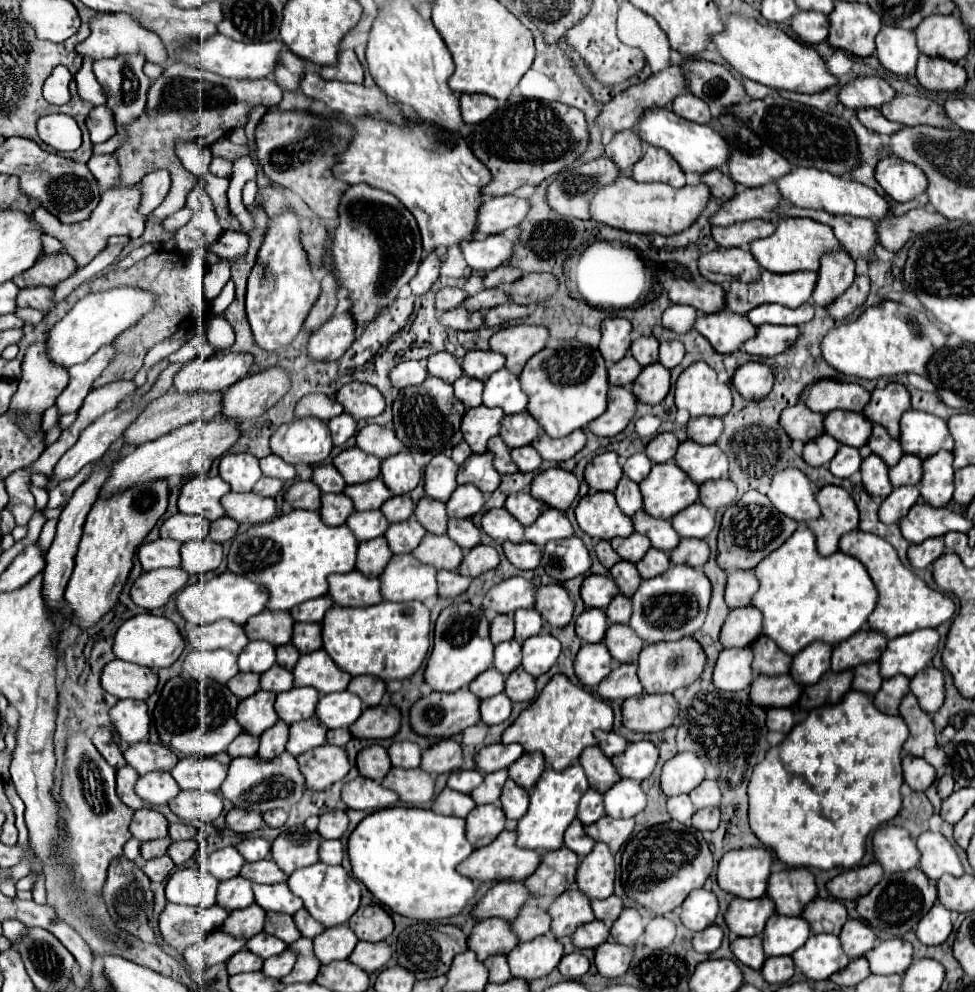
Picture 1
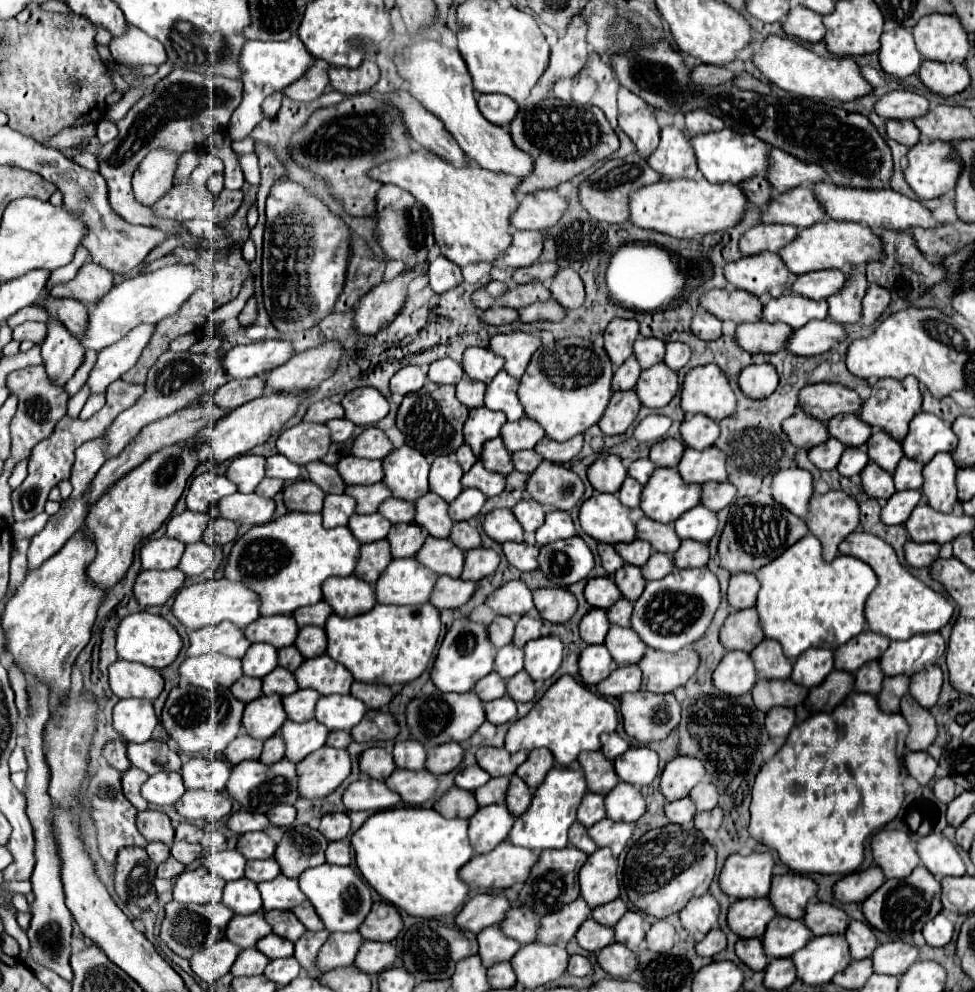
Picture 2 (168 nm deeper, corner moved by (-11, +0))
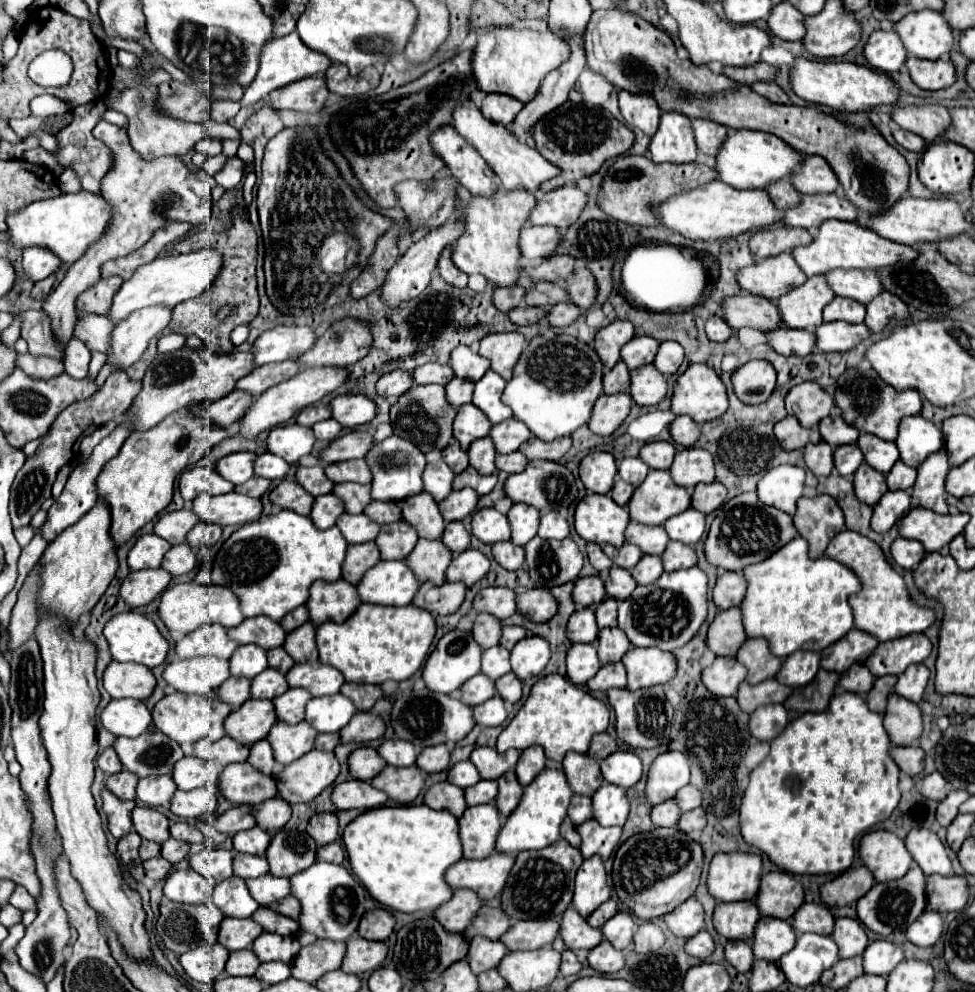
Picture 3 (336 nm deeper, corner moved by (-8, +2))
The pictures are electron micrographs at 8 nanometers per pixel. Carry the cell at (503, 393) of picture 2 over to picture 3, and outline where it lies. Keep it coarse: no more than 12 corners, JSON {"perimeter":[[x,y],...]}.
{"perimeter":[[488,370],[476,384],[472,404],[492,424],[512,418],[502,404],[506,380]]}

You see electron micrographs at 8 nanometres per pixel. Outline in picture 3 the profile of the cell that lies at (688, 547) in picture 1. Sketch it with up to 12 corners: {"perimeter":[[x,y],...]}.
{"perimeter":[[668,542],[662,554],[666,572],[696,566],[692,546]]}

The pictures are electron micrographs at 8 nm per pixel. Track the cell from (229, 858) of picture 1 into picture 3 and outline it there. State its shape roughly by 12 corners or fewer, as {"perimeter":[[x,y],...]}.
{"perimeter":[[204,848],[190,854],[190,868],[222,882],[232,876],[232,852]]}

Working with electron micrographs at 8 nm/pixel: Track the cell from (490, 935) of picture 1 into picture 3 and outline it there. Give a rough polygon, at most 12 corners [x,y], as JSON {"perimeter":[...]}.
{"perimeter":[[474,936],[468,964],[474,974],[500,964],[508,948],[484,936]]}

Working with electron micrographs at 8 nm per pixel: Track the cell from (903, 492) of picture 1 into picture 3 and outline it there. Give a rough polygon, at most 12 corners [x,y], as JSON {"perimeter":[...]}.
{"perimeter":[[886,492],[872,530],[888,532],[912,506],[910,492]]}

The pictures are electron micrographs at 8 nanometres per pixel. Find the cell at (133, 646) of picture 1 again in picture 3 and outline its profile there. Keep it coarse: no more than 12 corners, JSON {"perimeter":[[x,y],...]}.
{"perimeter":[[116,614],[104,636],[116,662],[154,668],[168,642],[144,614]]}

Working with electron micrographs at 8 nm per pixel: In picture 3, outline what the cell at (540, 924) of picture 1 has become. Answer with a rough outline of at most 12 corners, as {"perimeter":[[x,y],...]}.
{"perimeter":[[482,906],[464,936],[498,940],[510,918],[504,910]]}

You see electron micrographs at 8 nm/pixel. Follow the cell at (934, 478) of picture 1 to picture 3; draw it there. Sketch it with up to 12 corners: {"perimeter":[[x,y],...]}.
{"perimeter":[[946,450],[918,466],[912,496],[920,506],[948,514]]}

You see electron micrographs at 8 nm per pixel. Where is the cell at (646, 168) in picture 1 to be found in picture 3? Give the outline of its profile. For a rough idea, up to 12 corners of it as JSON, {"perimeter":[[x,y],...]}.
{"perimeter":[[662,112],[650,138],[654,162],[694,162],[690,118]]}

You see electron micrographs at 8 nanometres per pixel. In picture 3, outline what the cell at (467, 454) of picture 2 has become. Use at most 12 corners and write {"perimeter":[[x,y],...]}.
{"perimeter":[[456,440],[442,450],[442,458],[456,474],[466,470],[468,454]]}

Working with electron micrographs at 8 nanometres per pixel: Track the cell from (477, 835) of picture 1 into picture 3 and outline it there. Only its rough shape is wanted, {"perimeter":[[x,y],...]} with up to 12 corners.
{"perimeter":[[494,804],[458,818],[464,858],[494,852],[500,816]]}

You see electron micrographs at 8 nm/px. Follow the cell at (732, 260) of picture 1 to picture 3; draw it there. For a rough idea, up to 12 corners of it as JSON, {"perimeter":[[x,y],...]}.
{"perimeter":[[790,254],[738,272],[750,294],[778,300],[804,284],[806,274]]}

